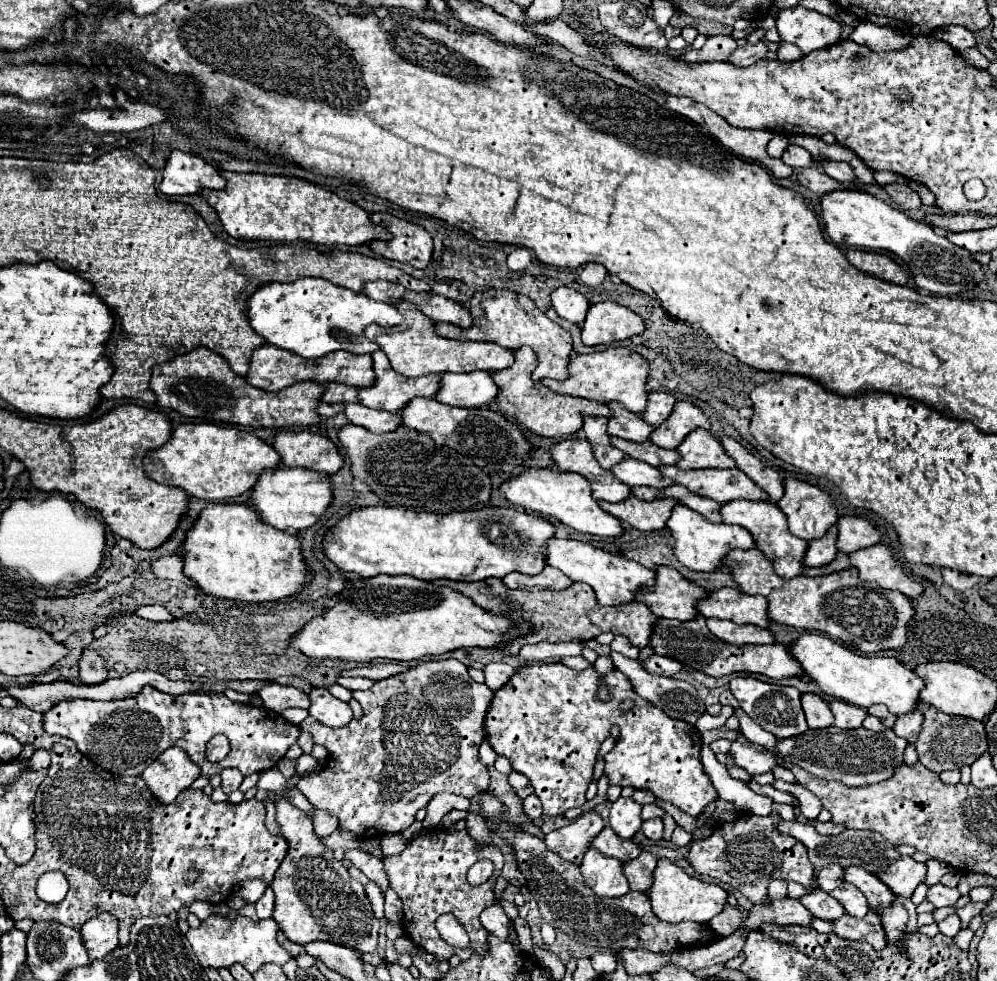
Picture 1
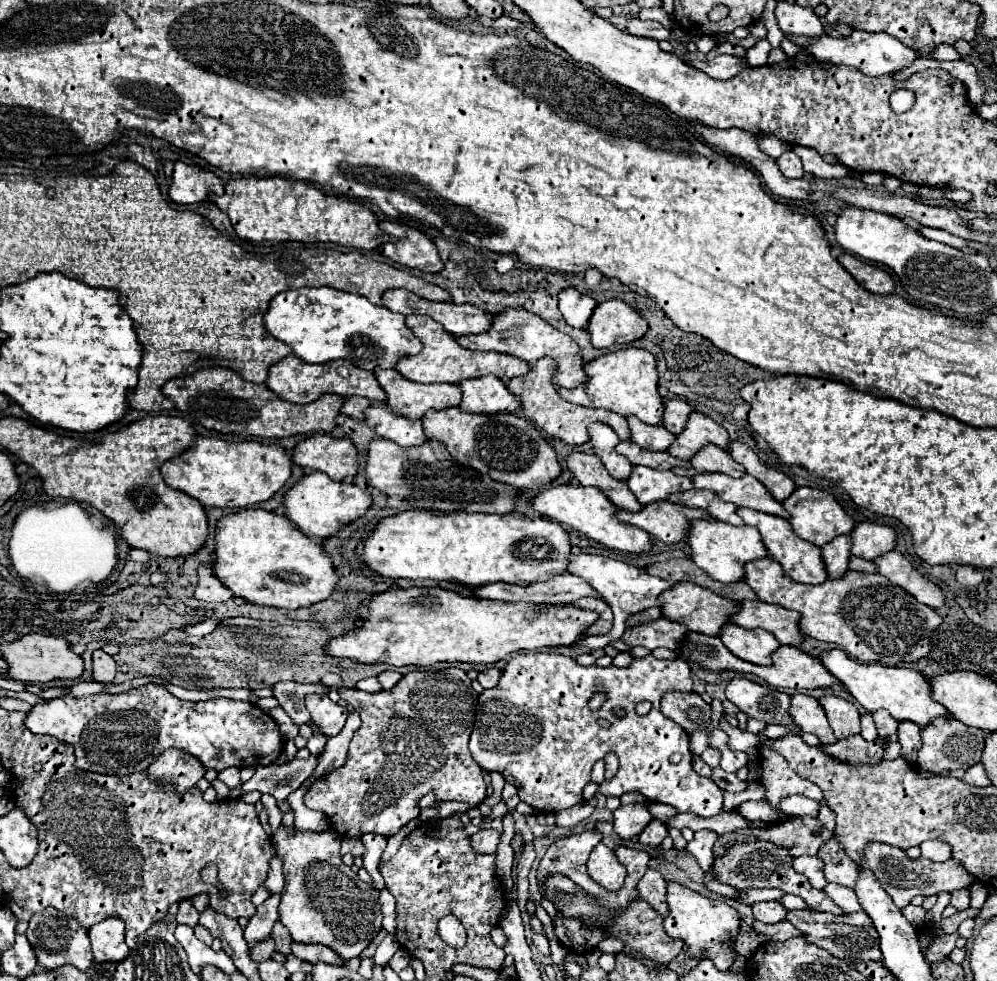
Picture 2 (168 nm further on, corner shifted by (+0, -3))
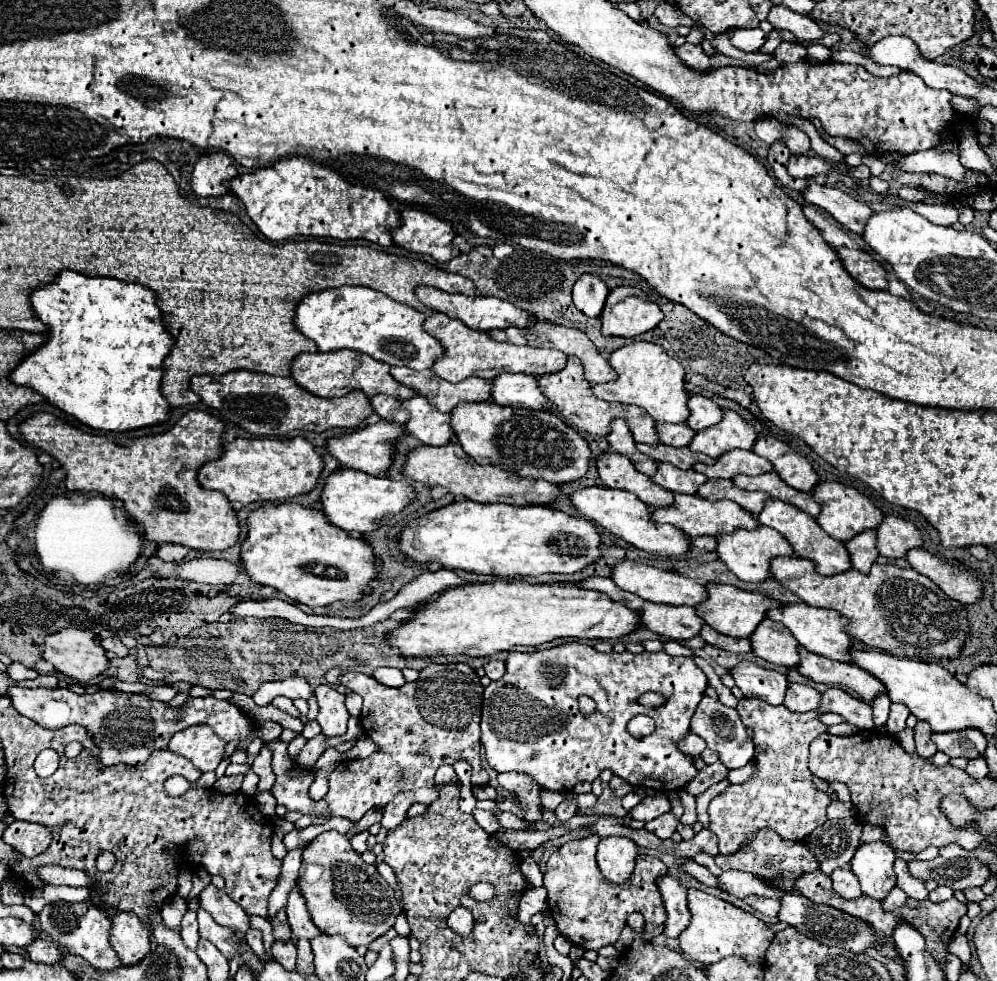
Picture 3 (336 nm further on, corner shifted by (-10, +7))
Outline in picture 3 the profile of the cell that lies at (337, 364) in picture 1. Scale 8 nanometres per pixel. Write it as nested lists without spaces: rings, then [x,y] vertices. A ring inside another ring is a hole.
[[[336,350],[336,352],[304,352],[298,354],[292,364],[290,364],[290,374],[296,380],[298,386],[302,386],[304,390],[308,390],[314,396],[322,396],[322,398],[336,398],[336,396],[344,396],[352,390],[362,390],[368,396],[374,396],[378,392],[388,394],[388,396],[400,396],[400,398],[412,398],[414,390],[396,382],[390,376],[390,366],[382,364],[374,358],[370,358],[368,354],[351,350]]]

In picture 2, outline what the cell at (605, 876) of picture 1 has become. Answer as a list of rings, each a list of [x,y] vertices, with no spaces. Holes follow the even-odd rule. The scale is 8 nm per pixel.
[[[600,842],[588,858],[588,876],[606,890],[620,890],[626,878],[626,868],[618,862],[614,850]]]

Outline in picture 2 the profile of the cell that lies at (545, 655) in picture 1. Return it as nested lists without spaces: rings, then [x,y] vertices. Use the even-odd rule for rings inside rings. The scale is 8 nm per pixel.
[[[572,554],[570,564],[568,564],[568,572],[584,578],[594,590],[598,590],[600,596],[604,596],[608,606],[614,610],[614,626],[606,636],[589,636],[574,644],[574,648],[602,649],[604,646],[608,646],[610,642],[620,640],[624,630],[626,630],[626,626],[624,626],[626,618],[630,614],[648,610],[652,606],[660,606],[660,600],[658,600],[660,594],[670,588],[670,584],[666,580],[650,576],[648,572],[644,572],[636,566],[624,564],[620,560],[612,560],[612,558],[606,558],[606,556],[594,556],[594,554]]]

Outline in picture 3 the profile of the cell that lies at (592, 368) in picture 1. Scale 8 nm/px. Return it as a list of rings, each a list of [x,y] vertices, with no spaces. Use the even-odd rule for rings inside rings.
[[[634,342],[628,346],[622,346],[618,350],[614,350],[610,354],[610,364],[612,368],[618,372],[618,378],[606,384],[592,384],[592,394],[600,400],[608,400],[608,402],[622,402],[622,404],[634,404],[644,408],[656,422],[686,422],[686,418],[690,416],[690,410],[686,406],[688,394],[684,390],[684,366],[676,360],[670,358],[666,354],[666,350],[662,350],[662,346],[652,344],[652,342]]]

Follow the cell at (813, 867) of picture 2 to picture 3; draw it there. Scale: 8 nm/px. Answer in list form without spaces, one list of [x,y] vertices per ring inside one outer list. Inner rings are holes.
[[[764,828],[762,832],[758,832],[756,840],[754,840],[748,848],[738,850],[736,854],[730,854],[730,856],[722,856],[722,854],[716,856],[716,864],[718,864],[722,870],[736,868],[736,870],[742,870],[742,872],[758,874],[758,876],[766,878],[768,882],[772,882],[772,884],[778,886],[778,888],[790,888],[790,886],[792,886],[792,880],[794,880],[798,874],[818,870],[818,860],[814,858],[814,854],[810,852],[810,848],[806,848],[802,842],[784,840],[784,838],[780,838],[780,836],[778,836],[774,830],[770,830],[770,828]]]

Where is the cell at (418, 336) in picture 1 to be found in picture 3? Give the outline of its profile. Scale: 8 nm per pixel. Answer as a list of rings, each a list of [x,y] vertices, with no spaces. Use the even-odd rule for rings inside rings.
[[[440,312],[430,314],[422,326],[444,348],[444,354],[432,364],[432,370],[436,376],[448,382],[462,382],[464,378],[470,378],[470,376],[480,376],[480,378],[490,380],[500,372],[522,372],[530,376],[542,376],[542,374],[562,370],[562,366],[566,366],[566,360],[568,360],[568,356],[558,350],[494,342],[484,332],[476,332],[468,328],[466,324],[462,324],[460,320],[448,318],[446,314],[440,314]]]

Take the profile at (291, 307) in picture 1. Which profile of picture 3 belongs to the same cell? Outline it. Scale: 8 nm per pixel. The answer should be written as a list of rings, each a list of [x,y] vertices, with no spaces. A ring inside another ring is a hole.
[[[340,286],[302,296],[294,310],[294,326],[316,342],[320,352],[340,348],[364,352],[390,366],[408,366],[412,370],[426,370],[442,356],[440,342],[424,328],[424,314],[412,306],[400,304],[382,292],[362,286]]]

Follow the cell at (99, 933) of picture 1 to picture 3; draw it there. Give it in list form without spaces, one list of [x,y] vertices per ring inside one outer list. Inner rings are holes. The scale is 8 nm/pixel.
[[[118,912],[112,916],[110,946],[122,964],[138,964],[150,950],[150,932],[134,912]]]

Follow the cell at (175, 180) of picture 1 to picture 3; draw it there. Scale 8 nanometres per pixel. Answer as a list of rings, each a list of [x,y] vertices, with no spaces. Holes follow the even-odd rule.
[[[214,152],[200,156],[192,170],[192,190],[198,196],[220,196],[226,194],[226,182],[236,176],[236,168],[228,154]]]

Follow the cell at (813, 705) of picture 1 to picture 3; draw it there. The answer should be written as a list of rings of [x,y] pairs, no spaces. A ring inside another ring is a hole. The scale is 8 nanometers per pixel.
[[[790,684],[784,698],[784,706],[792,712],[810,712],[820,708],[820,700],[822,696],[818,690],[806,684]]]

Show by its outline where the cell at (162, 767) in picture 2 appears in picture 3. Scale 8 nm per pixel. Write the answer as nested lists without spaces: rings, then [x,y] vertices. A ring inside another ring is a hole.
[[[192,726],[178,734],[168,744],[168,750],[188,758],[200,772],[216,770],[220,760],[224,758],[226,742],[210,732],[208,726]]]

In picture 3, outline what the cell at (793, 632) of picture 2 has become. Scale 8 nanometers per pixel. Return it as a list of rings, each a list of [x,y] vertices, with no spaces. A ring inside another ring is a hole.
[[[780,604],[778,608],[772,608],[766,616],[770,616],[772,620],[782,622],[786,628],[790,628],[792,636],[800,642],[800,646],[804,646],[806,650],[814,652],[814,654],[822,654],[828,656],[832,660],[848,660],[850,662],[850,636],[844,632],[848,618],[840,616],[834,610],[826,610],[826,608],[816,608],[816,606],[808,606],[808,604]]]

